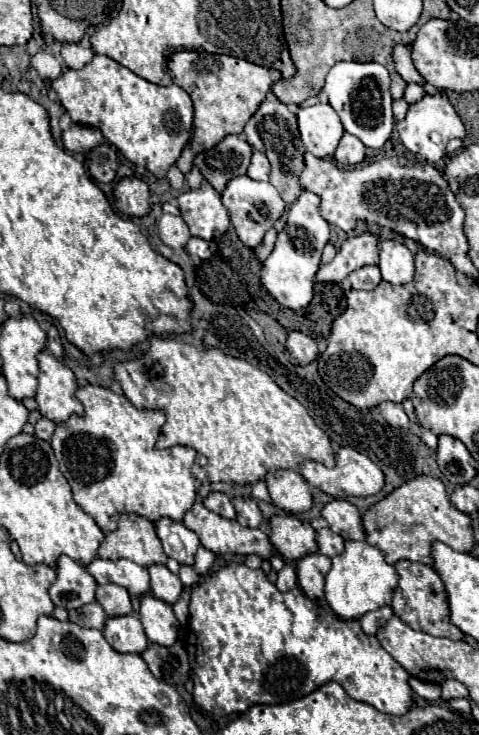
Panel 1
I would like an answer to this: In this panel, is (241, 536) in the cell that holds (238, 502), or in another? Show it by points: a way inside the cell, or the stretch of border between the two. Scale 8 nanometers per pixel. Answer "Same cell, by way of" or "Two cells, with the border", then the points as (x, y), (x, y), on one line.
Two cells, with the border (236, 518), (238, 520), (238, 523), (240, 523), (240, 525), (243, 525), (244, 527), (259, 528)

